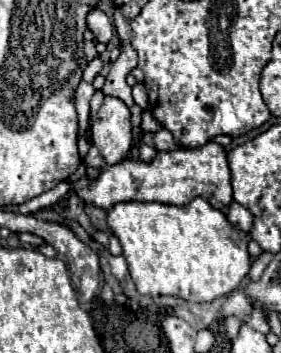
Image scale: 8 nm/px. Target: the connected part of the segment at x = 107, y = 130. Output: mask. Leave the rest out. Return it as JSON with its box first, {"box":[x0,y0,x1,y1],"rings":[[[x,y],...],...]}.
{"box":[92,96,132,164],"rings":[[[112,96],[104,98],[98,120],[92,126],[92,144],[100,150],[106,164],[118,164],[132,146],[132,124],[128,106]]]}

